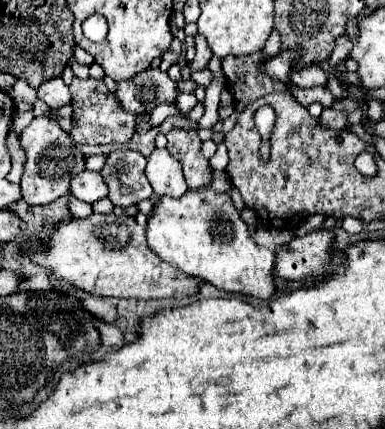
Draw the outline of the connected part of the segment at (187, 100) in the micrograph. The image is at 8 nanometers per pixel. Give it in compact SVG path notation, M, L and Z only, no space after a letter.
M179 92L179 94L177 94L177 98L175 98L175 104L179 106L181 114L187 114L187 112L191 112L191 108L197 104L197 98L195 98L195 94L193 94L193 92L189 92L189 94Z

